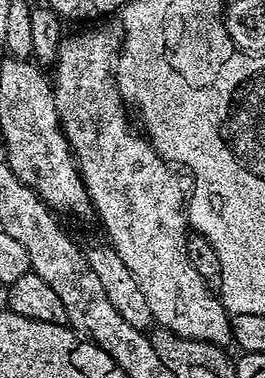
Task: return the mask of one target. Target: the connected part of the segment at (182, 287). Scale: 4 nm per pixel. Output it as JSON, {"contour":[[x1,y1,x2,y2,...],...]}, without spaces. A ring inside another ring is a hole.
{"contour":[[101,26,90,27,93,28,90,32,66,35,62,39,57,63,51,72,53,97,59,110,61,129,65,131,67,142,73,150,73,158,85,183,92,211,95,216,97,212,98,218,101,219,101,224,109,235,106,236,108,243,113,245,119,258,123,258,127,270,135,274,135,282,139,282,139,290,143,290,144,296,147,297,154,321,160,327,183,338,202,340,208,344,228,345,233,339,230,313,221,305,214,289,208,288,203,278,199,278,195,266,191,266,191,258,187,258,187,238,190,233,187,231,186,185,185,188,181,185,180,178,173,173,176,171,153,149,148,136,135,127,117,85,115,69,119,59,118,33,97,27]]}

